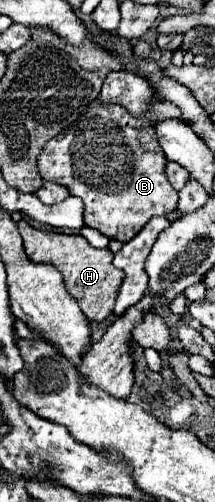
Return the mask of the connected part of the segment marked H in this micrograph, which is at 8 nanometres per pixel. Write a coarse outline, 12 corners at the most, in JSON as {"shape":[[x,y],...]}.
{"shape":[[21,232],[27,256],[53,264],[89,320],[111,316],[123,270],[81,234]]}

